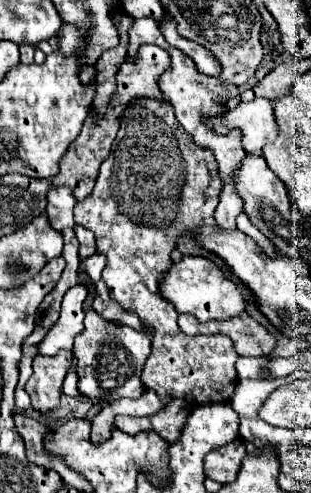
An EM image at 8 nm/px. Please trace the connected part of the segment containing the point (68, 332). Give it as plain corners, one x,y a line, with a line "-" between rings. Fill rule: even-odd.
76,284
66,292
58,321
41,340
41,344
37,344
39,356
57,356
61,350
73,352
73,340
84,328
83,304
88,293
88,288
82,284

